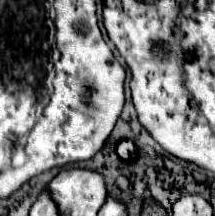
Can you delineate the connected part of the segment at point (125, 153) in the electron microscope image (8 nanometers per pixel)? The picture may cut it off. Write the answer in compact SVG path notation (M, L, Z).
M121 140L116 144L116 154L124 162L133 161L135 158L140 158L140 154L138 154L138 148L136 145L130 140Z

